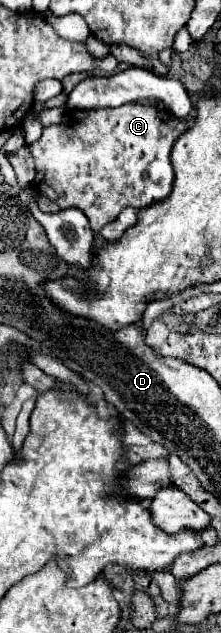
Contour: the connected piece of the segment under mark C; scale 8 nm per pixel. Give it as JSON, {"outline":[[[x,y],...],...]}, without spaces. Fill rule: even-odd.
{"outline":[[[126,103],[114,109],[90,109],[68,113],[62,125],[44,127],[42,137],[36,143],[28,145],[36,165],[36,177],[32,183],[32,191],[38,193],[38,187],[52,187],[52,199],[60,205],[60,209],[78,207],[92,223],[92,231],[98,233],[106,223],[114,221],[124,207],[146,207],[160,199],[164,199],[174,181],[174,171],[170,165],[170,151],[174,141],[188,129],[186,121],[174,117],[168,111],[160,111],[152,105]]]}

